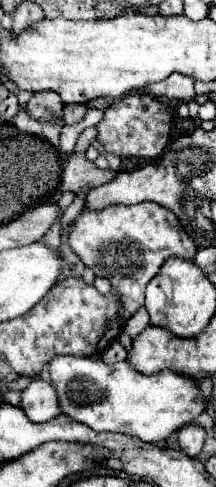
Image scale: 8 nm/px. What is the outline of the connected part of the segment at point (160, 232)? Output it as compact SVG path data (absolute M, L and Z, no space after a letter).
M157 203L137 205L109 205L101 211L83 209L73 221L69 233L69 245L73 253L89 267L97 277L105 277L117 293L121 303L121 319L129 319L145 303L145 285L157 275L165 259L169 257L193 257L195 243L189 235L171 223L179 219Z

